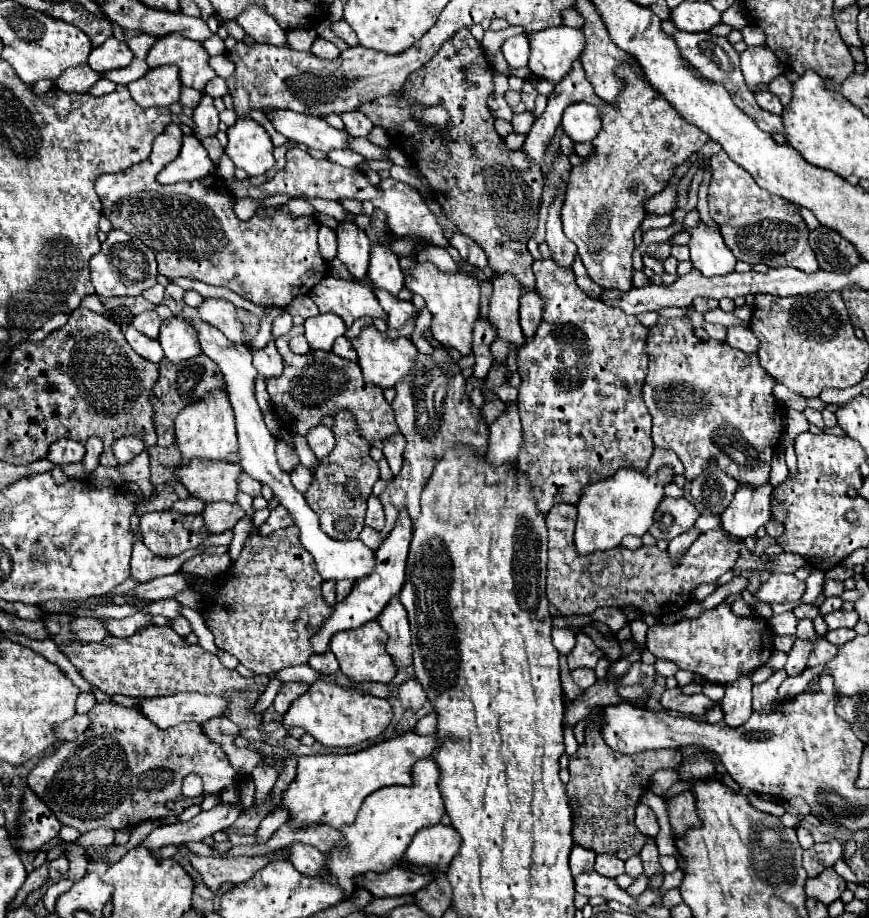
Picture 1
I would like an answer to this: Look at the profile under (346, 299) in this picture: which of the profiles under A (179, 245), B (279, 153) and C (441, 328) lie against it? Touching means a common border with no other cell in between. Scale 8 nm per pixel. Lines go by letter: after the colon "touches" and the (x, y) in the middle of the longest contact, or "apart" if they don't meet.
A: touches (317, 283)
B: apart
C: apart

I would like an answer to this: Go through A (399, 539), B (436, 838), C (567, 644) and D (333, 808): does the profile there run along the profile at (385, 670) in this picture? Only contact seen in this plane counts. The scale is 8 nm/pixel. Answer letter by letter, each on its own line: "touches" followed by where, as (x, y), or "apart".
A: touches (347, 629)
B: apart
C: apart
D: apart

